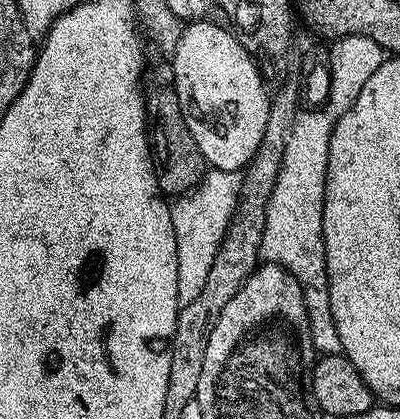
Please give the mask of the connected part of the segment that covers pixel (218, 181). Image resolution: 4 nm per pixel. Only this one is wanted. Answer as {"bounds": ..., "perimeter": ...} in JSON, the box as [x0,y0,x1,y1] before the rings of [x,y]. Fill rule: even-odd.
{"bounds":[170,168,241,306],"perimeter":[[[211,168],[192,190],[178,195],[170,203],[173,232],[177,236],[177,300],[180,306],[195,299],[201,288],[205,288],[205,280],[209,280],[213,256],[217,256],[239,204],[240,185],[241,178],[236,171]]]}

